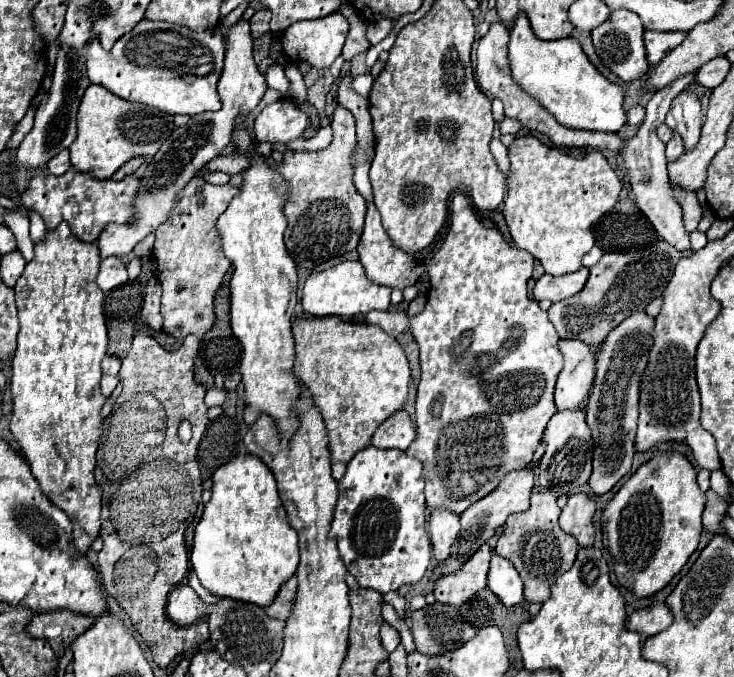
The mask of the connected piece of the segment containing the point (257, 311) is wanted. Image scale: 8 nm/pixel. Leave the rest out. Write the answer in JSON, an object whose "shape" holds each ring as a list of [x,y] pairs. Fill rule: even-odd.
{"shape":[[[239,112],[233,122],[231,144],[235,154],[249,160],[249,168],[241,170],[243,178],[239,194],[227,210],[217,218],[217,236],[221,238],[223,254],[233,264],[231,290],[231,328],[243,346],[241,376],[245,386],[245,422],[253,424],[259,412],[275,418],[281,434],[287,438],[293,432],[295,416],[291,412],[297,400],[299,378],[293,374],[293,334],[291,316],[297,304],[297,266],[289,256],[283,234],[287,218],[283,208],[289,200],[289,182],[267,162],[255,148],[259,140],[249,134],[249,114]]]}

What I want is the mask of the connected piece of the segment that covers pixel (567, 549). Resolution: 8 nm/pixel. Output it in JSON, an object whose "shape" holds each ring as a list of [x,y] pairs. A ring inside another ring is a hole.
{"shape":[[[533,492],[531,506],[525,512],[517,512],[509,516],[503,526],[503,532],[497,540],[495,554],[509,560],[525,584],[525,600],[527,602],[545,602],[549,598],[549,586],[571,568],[575,562],[579,544],[573,536],[565,534],[557,522],[561,508],[555,502],[557,498],[551,492]]]}

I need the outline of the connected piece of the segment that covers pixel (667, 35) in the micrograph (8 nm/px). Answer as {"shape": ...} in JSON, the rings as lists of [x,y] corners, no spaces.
{"shape":[[[645,32],[645,48],[649,66],[659,64],[671,48],[677,48],[685,40],[685,32]]]}

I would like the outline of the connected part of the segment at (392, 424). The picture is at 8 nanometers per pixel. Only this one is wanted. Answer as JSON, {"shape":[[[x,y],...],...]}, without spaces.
{"shape":[[[405,410],[395,412],[391,418],[387,418],[377,432],[371,438],[371,444],[375,448],[399,448],[407,450],[417,436],[417,430]]]}

